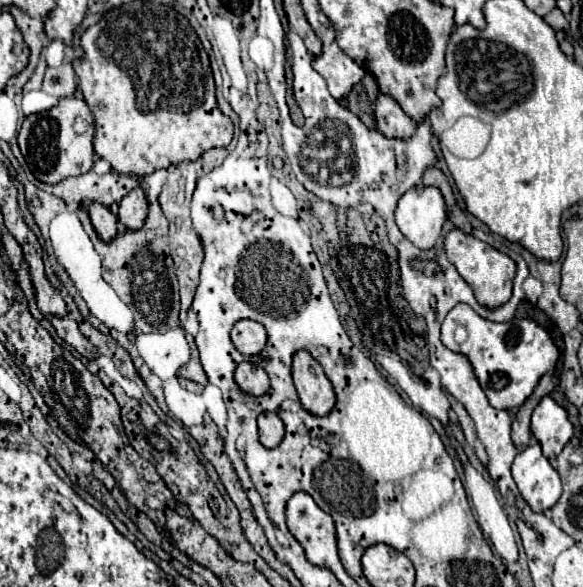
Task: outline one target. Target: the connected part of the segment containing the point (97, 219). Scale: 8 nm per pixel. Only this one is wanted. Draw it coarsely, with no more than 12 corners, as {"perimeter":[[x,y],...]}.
{"perimeter":[[93,203],[89,217],[101,241],[117,237],[117,217]]}

